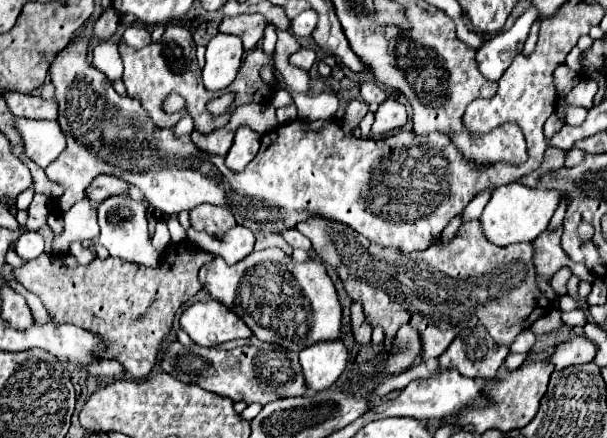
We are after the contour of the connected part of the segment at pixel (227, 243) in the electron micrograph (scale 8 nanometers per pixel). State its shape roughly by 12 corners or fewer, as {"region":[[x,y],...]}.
{"region":[[237,225],[219,241],[187,233],[201,249],[221,255],[229,265],[255,247],[253,231]]}

